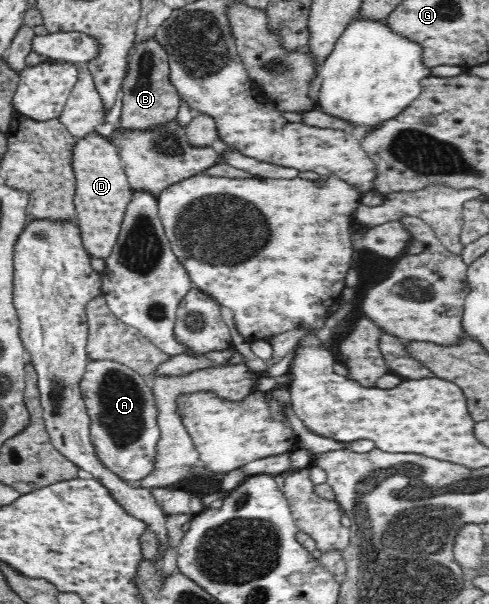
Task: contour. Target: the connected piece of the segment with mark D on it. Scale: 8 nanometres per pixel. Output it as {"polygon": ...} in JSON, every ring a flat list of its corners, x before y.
{"polygon":[[97,132,84,138,77,138,72,150,72,168,76,175,76,194,74,197,76,224,80,229,82,244,91,257,103,258,112,252,117,243,122,220,134,190,130,186,125,167,117,148]]}

